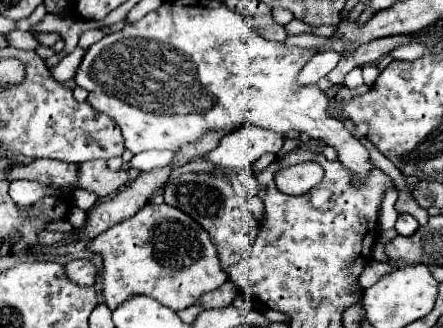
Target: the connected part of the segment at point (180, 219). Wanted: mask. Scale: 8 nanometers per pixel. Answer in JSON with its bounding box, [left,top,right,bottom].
[88,204,228,312]

